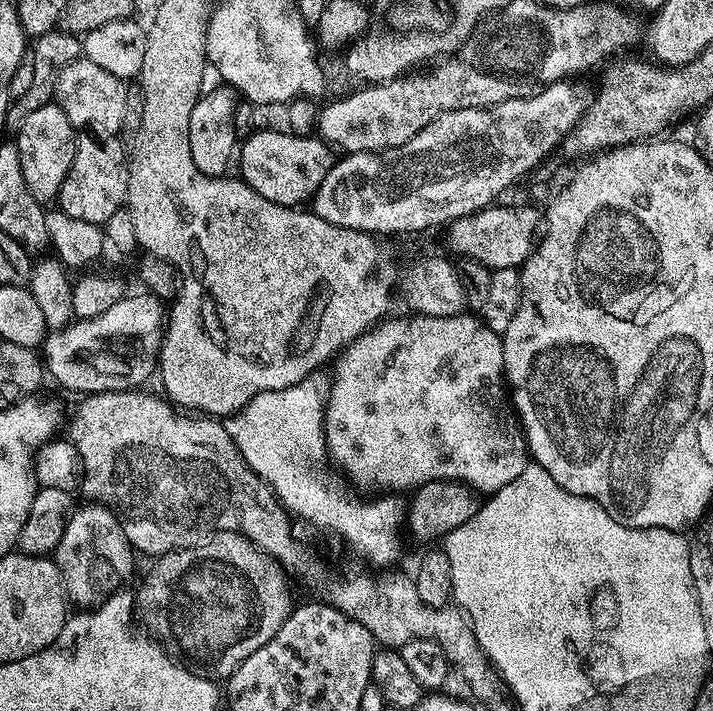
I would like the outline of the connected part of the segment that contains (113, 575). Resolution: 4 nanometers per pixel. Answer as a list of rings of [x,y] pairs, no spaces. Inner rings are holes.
[[[95,502],[87,506],[89,508],[77,507],[69,516],[62,542],[58,542],[54,553],[64,583],[65,597],[80,610],[92,610],[103,604],[109,596],[121,591],[132,576],[134,557],[134,549],[128,543],[116,515]]]

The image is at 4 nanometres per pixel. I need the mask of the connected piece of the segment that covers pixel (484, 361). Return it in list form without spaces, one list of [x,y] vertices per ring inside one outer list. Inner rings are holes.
[[[407,314],[385,318],[379,324],[371,327],[356,337],[335,357],[336,369],[332,372],[332,389],[326,392],[324,406],[324,442],[329,457],[336,459],[336,464],[357,484],[368,492],[376,494],[392,494],[388,492],[411,493],[431,480],[459,480],[469,488],[480,494],[495,494],[502,486],[514,482],[518,474],[530,462],[530,453],[522,425],[510,403],[509,393],[506,391],[506,377],[504,375],[504,342],[501,333],[487,328],[483,320],[472,314],[459,316],[421,316]]]

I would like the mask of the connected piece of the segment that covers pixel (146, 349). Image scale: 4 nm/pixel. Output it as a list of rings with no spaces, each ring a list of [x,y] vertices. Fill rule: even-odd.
[[[125,295],[97,317],[77,319],[61,332],[51,333],[42,345],[47,375],[79,394],[127,392],[153,379],[166,331],[166,308],[156,296],[143,295]]]

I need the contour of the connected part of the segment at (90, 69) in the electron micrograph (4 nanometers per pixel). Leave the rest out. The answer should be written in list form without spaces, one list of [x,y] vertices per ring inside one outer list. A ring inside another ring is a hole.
[[[78,59],[70,62],[56,83],[55,103],[70,118],[72,127],[77,130],[87,130],[101,138],[112,138],[120,132],[122,118],[126,114],[125,81],[119,80],[110,70],[102,70],[94,62]]]

